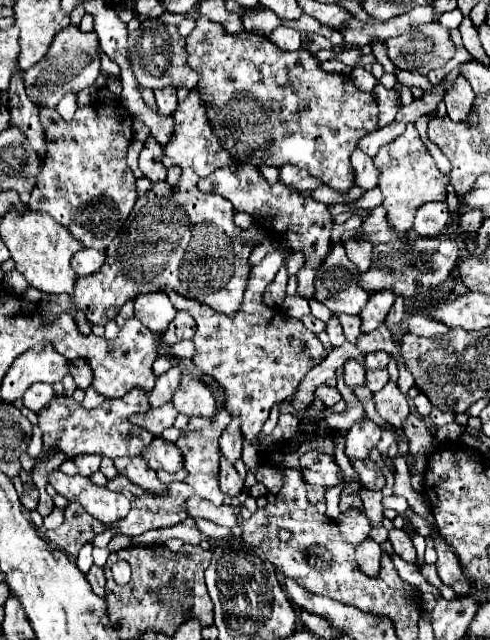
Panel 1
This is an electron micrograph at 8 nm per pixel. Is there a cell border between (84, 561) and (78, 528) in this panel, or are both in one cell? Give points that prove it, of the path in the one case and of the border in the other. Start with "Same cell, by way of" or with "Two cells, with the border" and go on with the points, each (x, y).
Two cells, with the border (75, 560), (78, 557), (78, 554), (82, 547), (85, 544), (89, 543), (90, 541), (92, 541)

